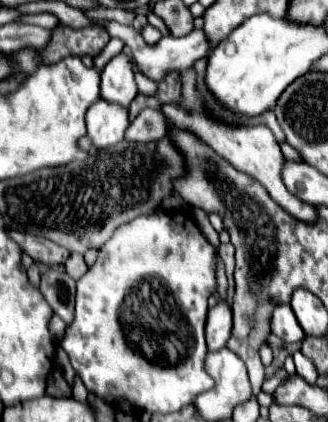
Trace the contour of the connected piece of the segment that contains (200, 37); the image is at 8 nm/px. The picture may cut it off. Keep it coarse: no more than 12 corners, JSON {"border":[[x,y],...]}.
{"border":[[131,25],[105,31],[131,49],[141,71],[159,81],[211,55],[203,29],[147,45]]}

